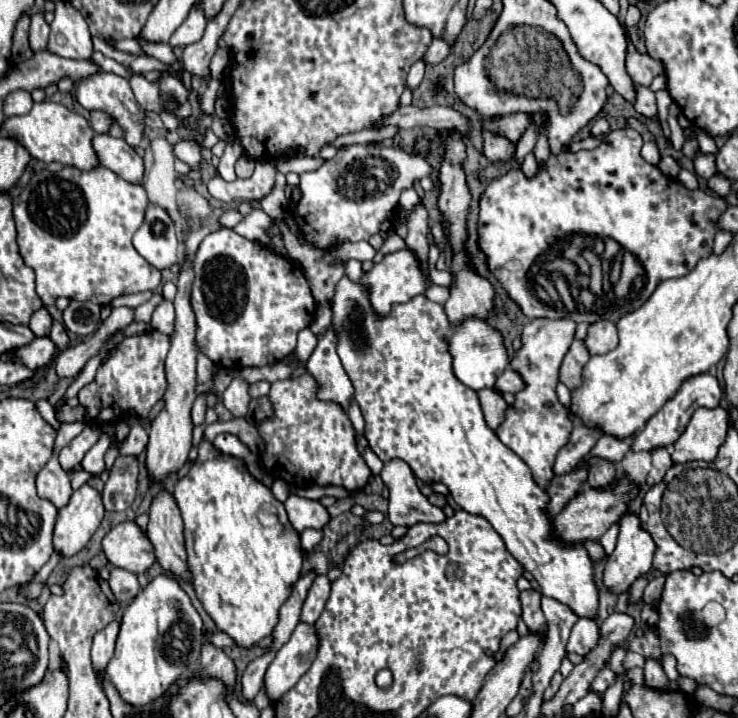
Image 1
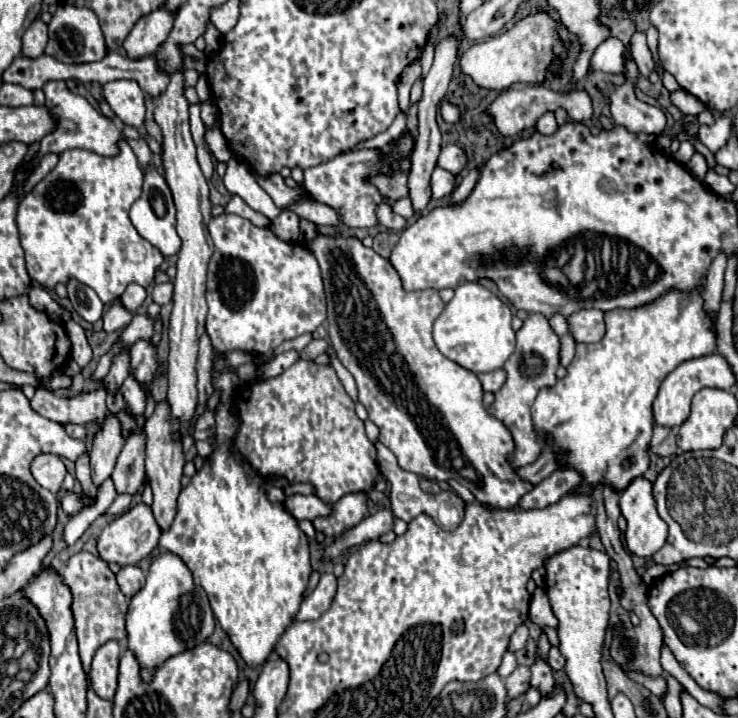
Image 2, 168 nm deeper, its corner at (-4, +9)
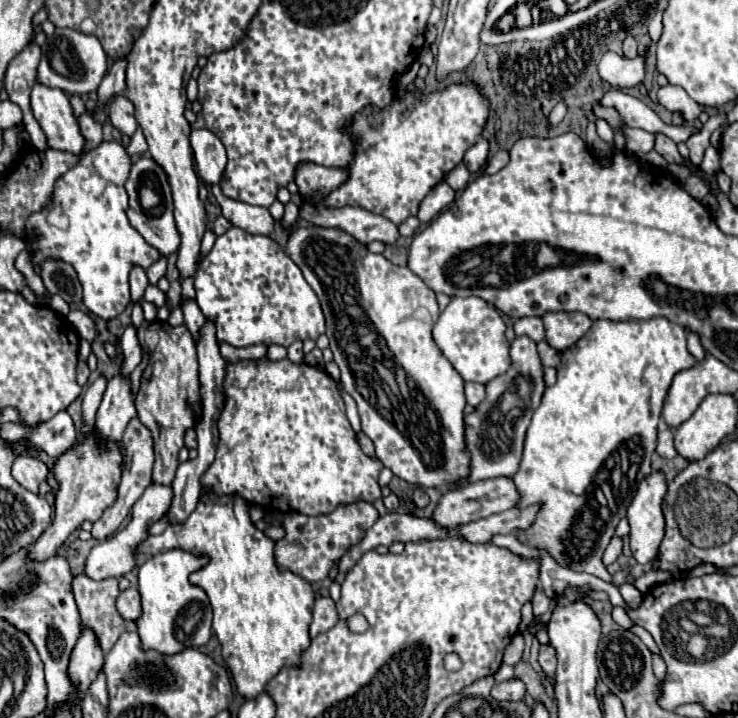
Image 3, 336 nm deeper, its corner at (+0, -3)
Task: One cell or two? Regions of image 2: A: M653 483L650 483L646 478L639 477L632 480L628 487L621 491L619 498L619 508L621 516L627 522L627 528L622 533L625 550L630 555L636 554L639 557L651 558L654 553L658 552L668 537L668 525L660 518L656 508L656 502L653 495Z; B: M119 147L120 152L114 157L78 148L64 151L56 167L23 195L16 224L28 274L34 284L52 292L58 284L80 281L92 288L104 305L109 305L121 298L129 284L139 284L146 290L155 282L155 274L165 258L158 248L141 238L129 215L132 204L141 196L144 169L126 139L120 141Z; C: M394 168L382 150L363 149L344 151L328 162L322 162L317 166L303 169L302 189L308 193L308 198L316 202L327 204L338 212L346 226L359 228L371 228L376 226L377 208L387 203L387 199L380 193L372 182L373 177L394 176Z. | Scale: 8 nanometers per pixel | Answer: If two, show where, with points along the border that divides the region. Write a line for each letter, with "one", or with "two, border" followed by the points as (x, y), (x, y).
A: one
B: one
C: one

